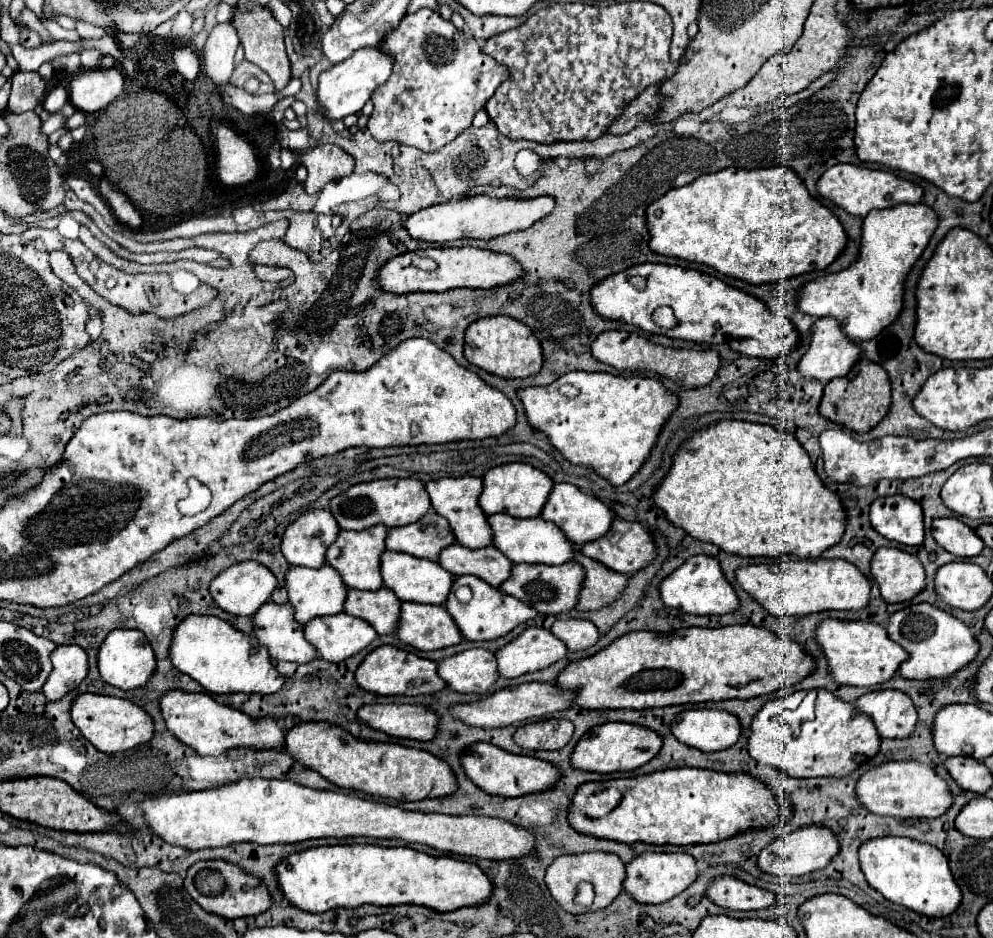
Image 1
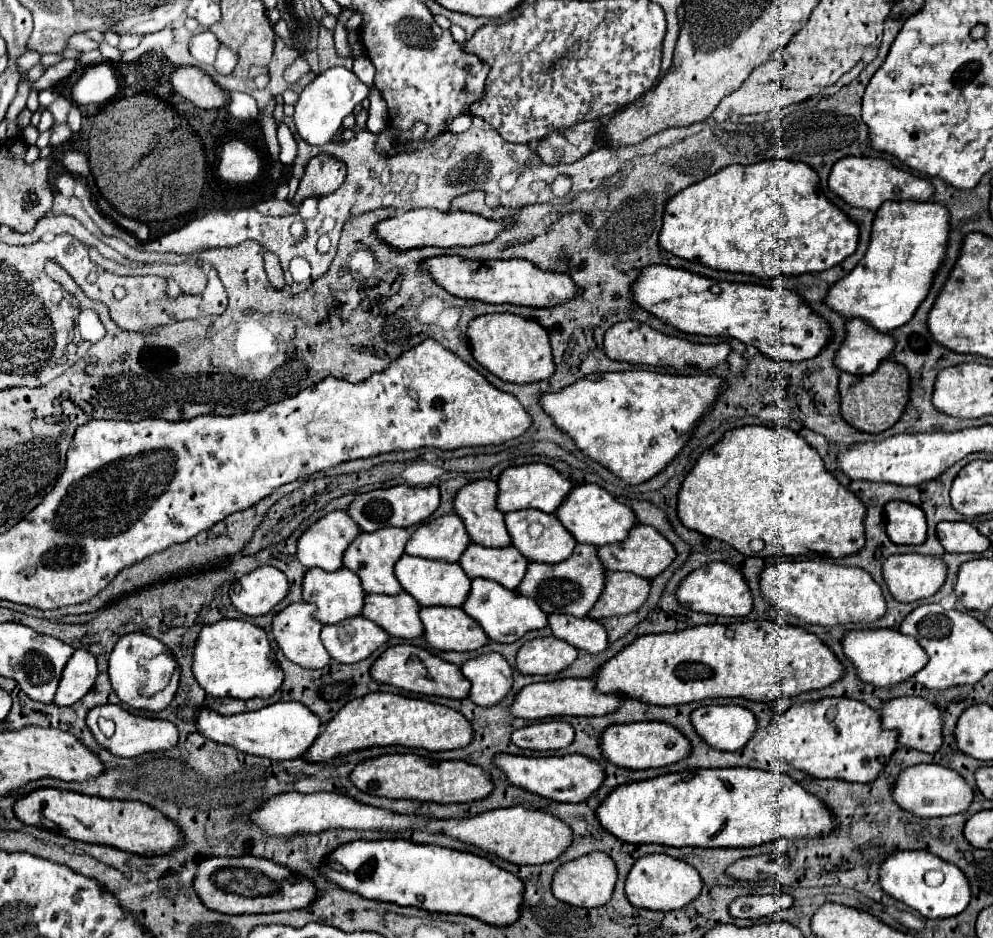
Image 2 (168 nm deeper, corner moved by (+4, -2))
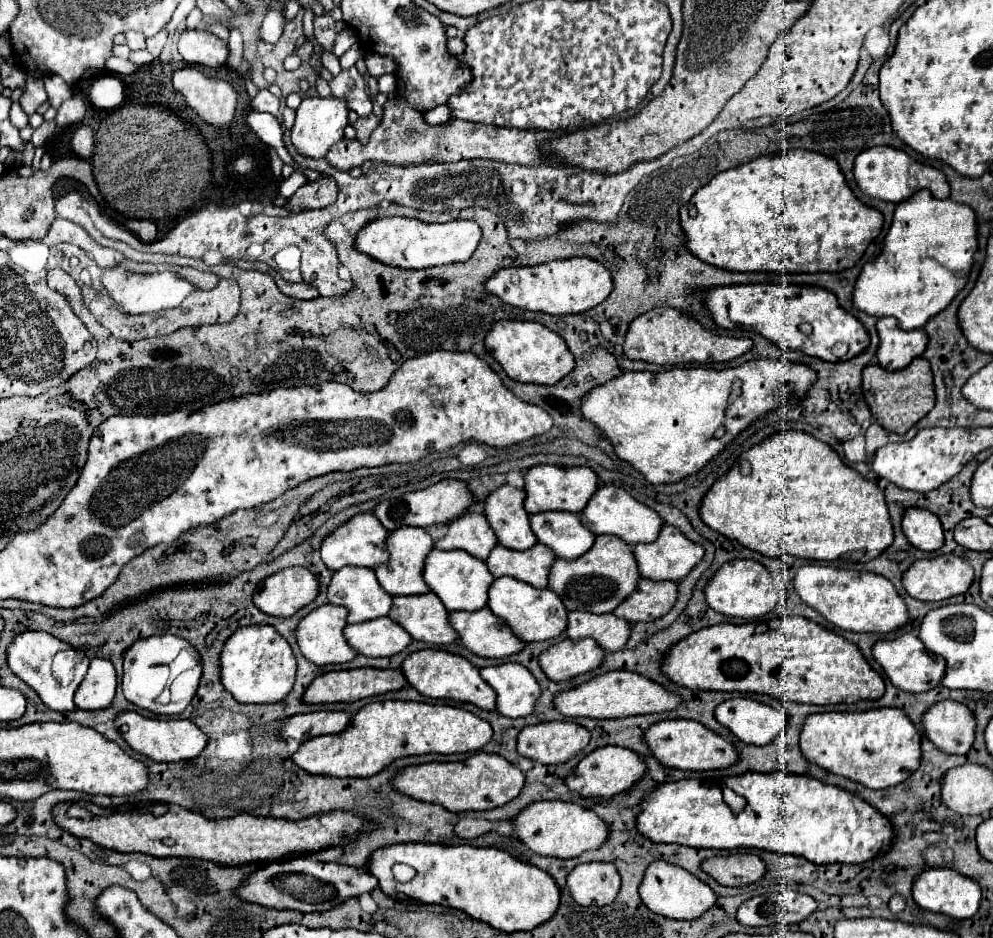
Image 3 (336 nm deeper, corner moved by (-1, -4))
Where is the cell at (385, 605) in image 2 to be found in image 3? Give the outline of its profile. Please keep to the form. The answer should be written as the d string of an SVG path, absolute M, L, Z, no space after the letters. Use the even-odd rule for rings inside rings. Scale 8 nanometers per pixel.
M433 592L419 596L395 596L389 614L407 632L427 644L453 644L459 642L459 634L449 624L449 612Z

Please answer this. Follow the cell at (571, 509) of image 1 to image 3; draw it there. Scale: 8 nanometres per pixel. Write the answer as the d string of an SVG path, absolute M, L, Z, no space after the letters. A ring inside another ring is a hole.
M603 484L593 498L589 500L589 506L581 512L581 522L593 532L593 534L613 534L623 538L625 542L629 542L631 546L641 544L641 542L653 542L661 528L663 528L663 518L651 510L649 506L637 502L629 492L625 492L623 488L611 486L611 484Z

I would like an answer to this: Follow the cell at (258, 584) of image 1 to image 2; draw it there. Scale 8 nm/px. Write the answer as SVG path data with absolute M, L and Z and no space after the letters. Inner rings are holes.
M260 566L248 574L244 574L230 588L232 606L246 616L262 616L268 614L286 594L290 582L286 576L274 566Z

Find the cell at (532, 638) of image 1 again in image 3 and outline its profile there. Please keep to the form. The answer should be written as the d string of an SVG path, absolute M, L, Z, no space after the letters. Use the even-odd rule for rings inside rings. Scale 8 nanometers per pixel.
M565 638L539 656L539 664L549 680L565 682L579 674L599 668L605 660L605 650L593 638Z

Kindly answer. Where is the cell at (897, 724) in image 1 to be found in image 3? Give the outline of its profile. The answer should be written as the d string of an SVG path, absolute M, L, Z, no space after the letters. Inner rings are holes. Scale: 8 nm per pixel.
M937 702L923 714L927 738L947 754L967 754L975 740L977 720L961 702Z

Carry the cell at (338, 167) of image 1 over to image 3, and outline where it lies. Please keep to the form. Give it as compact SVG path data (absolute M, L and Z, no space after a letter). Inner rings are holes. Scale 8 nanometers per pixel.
M323 176L315 182L307 182L301 186L291 198L289 204L293 204L295 210L315 210L315 208L327 208L335 200L337 184L331 176Z

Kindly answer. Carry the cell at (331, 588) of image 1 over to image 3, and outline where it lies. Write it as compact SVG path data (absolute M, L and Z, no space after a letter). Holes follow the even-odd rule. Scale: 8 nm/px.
M347 566L333 572L327 596L329 604L347 606L349 624L387 616L393 606L393 596L381 588L375 570L363 566Z

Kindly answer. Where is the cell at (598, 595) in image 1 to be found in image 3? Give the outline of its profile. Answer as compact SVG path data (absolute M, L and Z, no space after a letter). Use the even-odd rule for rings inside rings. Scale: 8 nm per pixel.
M641 580L635 594L615 608L615 616L635 622L651 622L665 616L677 602L677 582Z

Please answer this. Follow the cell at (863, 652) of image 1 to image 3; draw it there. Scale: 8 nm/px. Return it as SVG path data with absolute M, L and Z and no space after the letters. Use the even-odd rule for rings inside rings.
M907 632L895 640L881 640L873 646L873 656L875 660L883 666L885 674L889 676L889 680L893 682L893 686L905 690L905 692L913 692L913 694L919 694L919 692L927 692L927 690L933 690L941 684L943 676L945 676L945 660L941 656L933 656L925 646L923 642Z

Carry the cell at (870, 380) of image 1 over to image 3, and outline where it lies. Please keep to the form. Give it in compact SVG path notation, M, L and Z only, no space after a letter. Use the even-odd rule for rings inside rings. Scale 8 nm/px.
M921 356L903 370L883 370L879 364L871 364L863 370L863 396L883 428L895 434L905 434L935 406L931 364Z

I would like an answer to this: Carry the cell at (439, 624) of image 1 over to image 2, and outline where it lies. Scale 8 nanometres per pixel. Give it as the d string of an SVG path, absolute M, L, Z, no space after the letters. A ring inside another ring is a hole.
M420 608L420 620L424 626L422 638L436 650L476 650L488 642L486 634L462 612L462 608Z

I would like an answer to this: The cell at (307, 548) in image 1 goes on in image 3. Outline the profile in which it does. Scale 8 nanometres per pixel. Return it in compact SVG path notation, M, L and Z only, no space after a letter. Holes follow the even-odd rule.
M357 514L349 522L345 522L339 530L335 530L335 534L329 534L323 540L321 558L333 572L343 568L343 566L369 566L369 568L375 568L375 566L385 564L387 558L389 558L387 538L389 538L389 530L385 530L381 526L381 522L375 518L375 514Z

